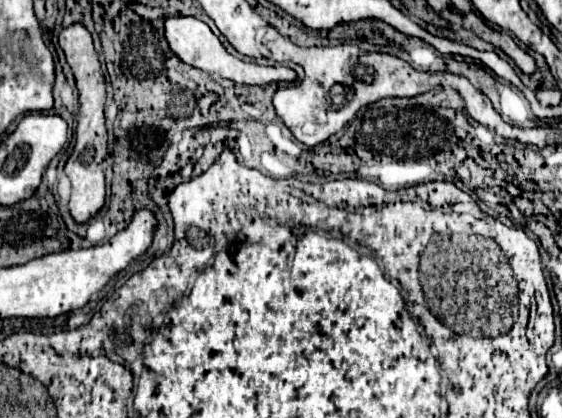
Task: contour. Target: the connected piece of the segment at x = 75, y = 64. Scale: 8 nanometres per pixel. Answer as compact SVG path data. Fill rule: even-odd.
M74 23L66 27L60 37L60 47L66 55L68 65L72 67L76 87L80 93L80 109L78 109L78 127L76 127L76 145L72 155L68 157L64 171L68 179L72 181L72 197L68 203L70 215L76 223L86 223L92 215L96 215L106 199L106 185L104 185L104 171L102 171L102 161L108 155L106 149L106 125L104 125L104 99L106 99L106 83L104 83L104 73L100 69L98 55L92 45L90 33L84 29L84 25Z

